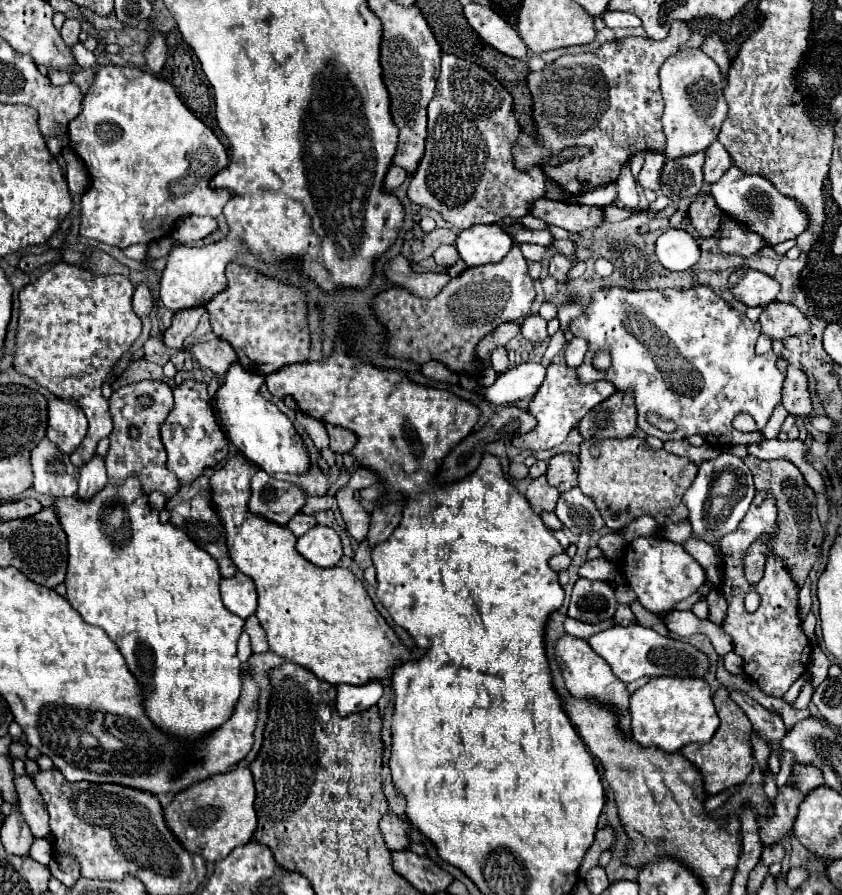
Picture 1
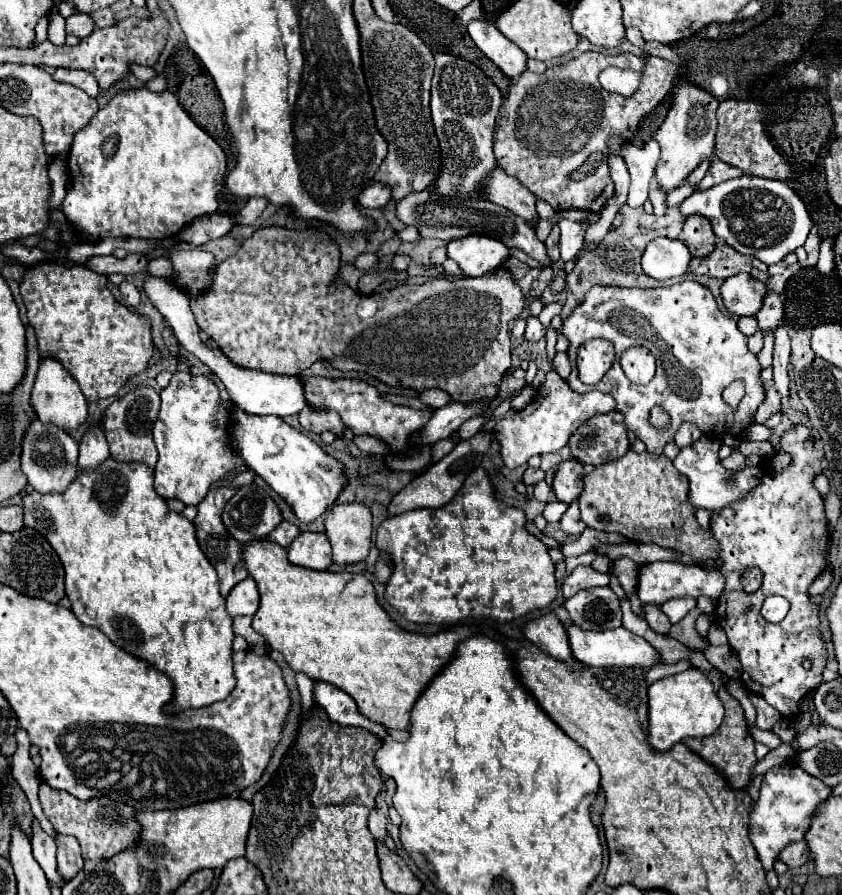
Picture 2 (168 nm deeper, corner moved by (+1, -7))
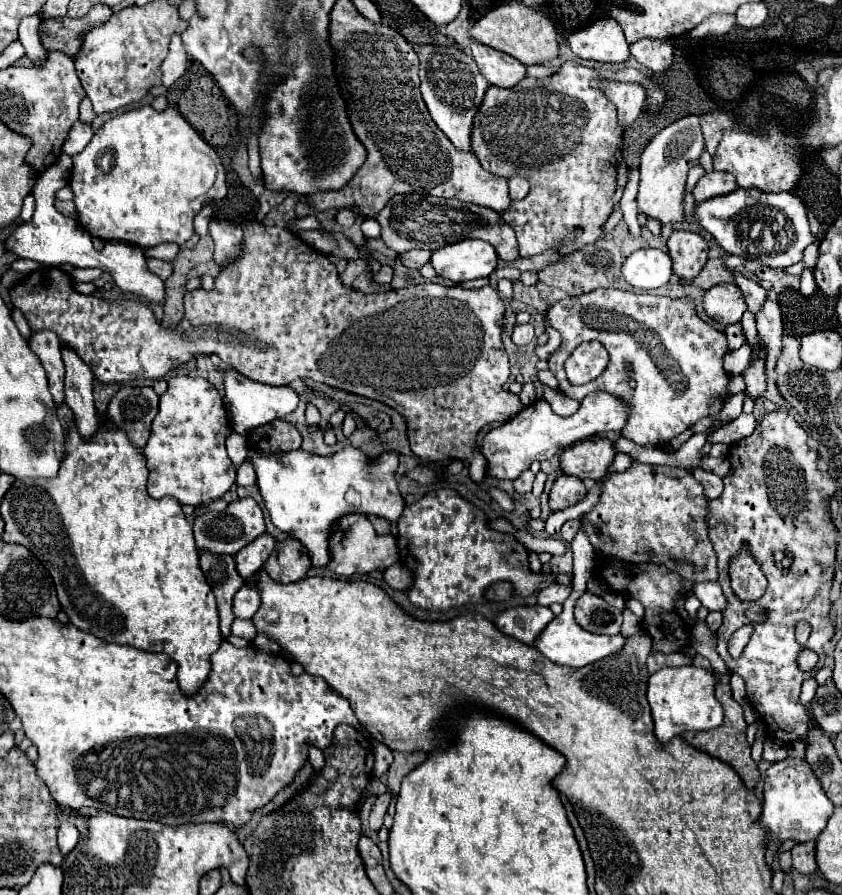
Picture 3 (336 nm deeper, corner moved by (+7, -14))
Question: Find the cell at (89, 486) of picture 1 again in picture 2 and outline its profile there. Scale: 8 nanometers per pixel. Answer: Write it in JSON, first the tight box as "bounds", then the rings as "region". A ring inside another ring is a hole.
{"bounds":[79,425,109,471],"region":[[[97,425],[87,431],[79,443],[79,471],[95,471],[105,459],[109,457],[109,447],[105,435],[99,431]]]}

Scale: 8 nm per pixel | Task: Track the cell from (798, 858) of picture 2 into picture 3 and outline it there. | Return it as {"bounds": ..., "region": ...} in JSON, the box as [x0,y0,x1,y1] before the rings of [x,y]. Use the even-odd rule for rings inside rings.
{"bounds":[793,840,817,874],"region":[[[815,840],[809,842],[801,842],[797,844],[793,850],[793,868],[801,874],[813,874],[817,870],[817,862],[815,862]]]}

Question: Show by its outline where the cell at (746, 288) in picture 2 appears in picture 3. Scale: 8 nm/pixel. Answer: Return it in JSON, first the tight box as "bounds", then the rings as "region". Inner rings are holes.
{"bounds":[703,284,747,326],"region":[[[715,284],[703,294],[703,308],[709,318],[727,326],[737,324],[747,310],[745,300],[741,298],[741,290],[733,284]]]}

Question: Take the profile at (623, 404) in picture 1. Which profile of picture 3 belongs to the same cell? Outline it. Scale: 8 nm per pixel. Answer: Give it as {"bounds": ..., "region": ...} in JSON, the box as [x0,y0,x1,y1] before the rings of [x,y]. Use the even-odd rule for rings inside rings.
{"bounds":[559,438,615,480],"region":[[[587,438],[573,446],[567,446],[559,460],[563,474],[577,476],[577,478],[593,478],[601,480],[607,474],[607,468],[611,466],[615,458],[615,450],[611,446],[611,440],[607,438]]]}

